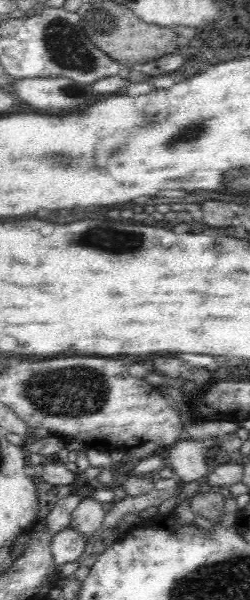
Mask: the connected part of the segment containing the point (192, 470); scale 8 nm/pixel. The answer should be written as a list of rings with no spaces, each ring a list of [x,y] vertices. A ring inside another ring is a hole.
[[[184,439],[169,449],[168,458],[165,462],[173,473],[177,474],[181,483],[187,484],[202,481],[207,476],[207,462],[205,452],[214,440],[197,441]]]

